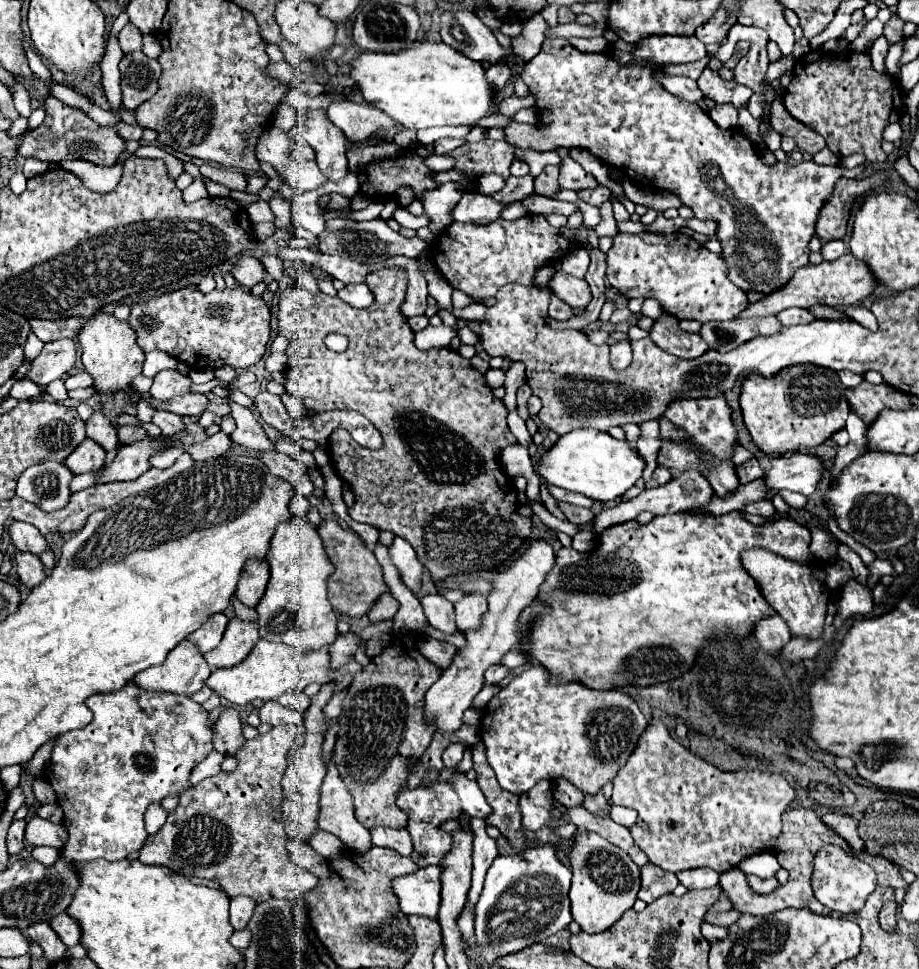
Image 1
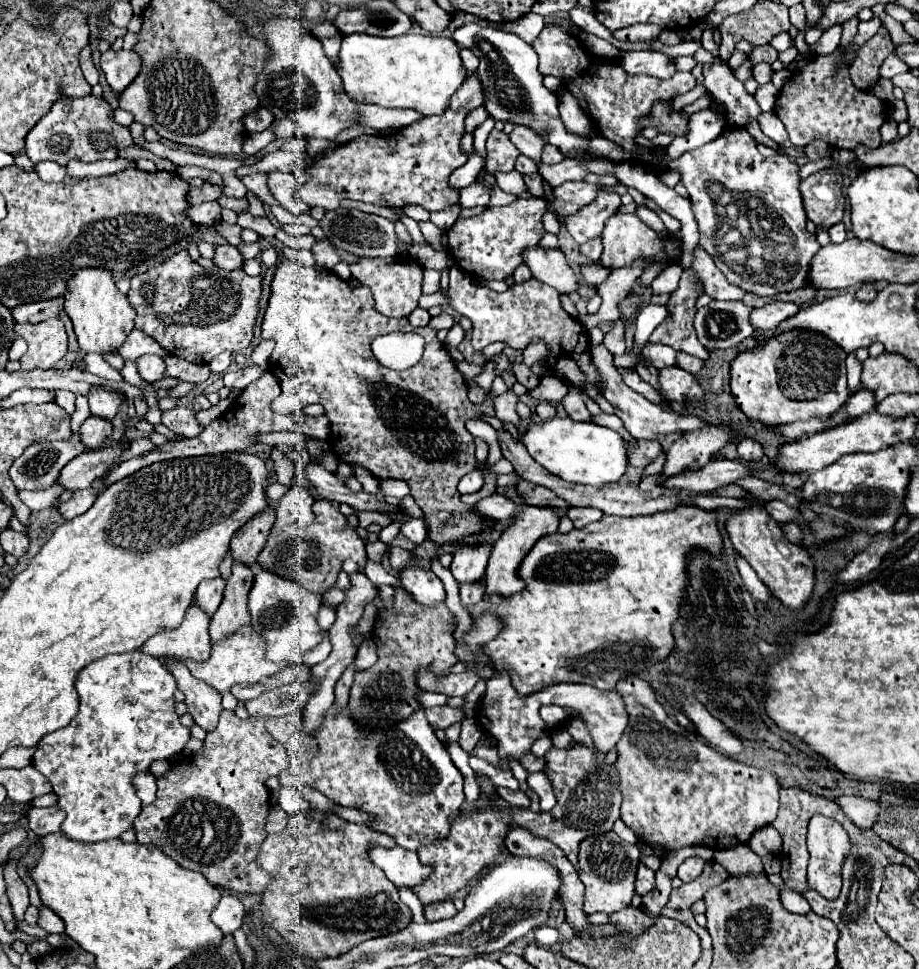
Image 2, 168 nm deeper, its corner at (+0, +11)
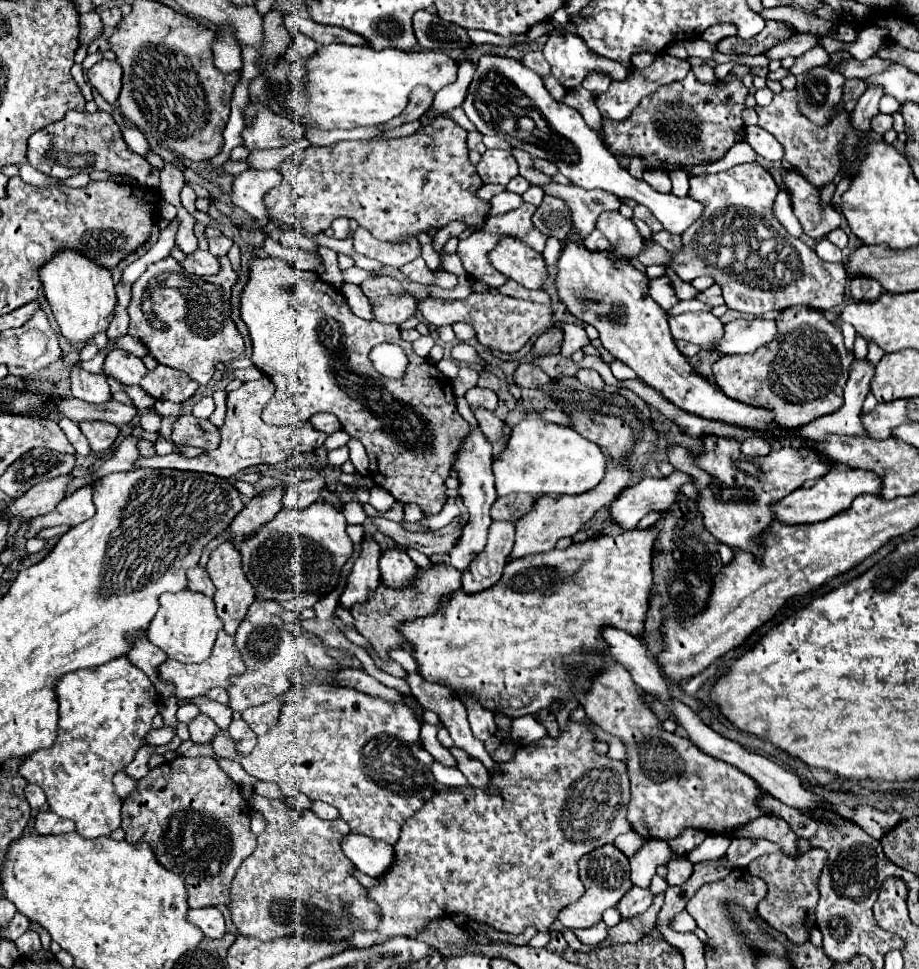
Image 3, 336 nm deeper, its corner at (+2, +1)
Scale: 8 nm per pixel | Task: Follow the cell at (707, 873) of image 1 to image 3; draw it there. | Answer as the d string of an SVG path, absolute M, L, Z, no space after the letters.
M673 859L667 865L667 883L669 885L683 885L693 875L693 863L687 859Z

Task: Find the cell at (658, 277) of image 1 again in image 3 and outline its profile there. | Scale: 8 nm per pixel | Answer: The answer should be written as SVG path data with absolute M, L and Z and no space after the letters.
M605 211L597 219L597 229L611 243L611 257L615 259L635 259L641 253L643 237L639 235L635 223L625 219L619 211Z

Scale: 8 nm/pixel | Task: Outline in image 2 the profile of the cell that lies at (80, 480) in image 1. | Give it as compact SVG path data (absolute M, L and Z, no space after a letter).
M53 485L49 487L47 491L21 491L21 501L33 509L33 511L39 511L39 509L45 509L53 503L55 497L59 497L63 493L63 489L59 485Z

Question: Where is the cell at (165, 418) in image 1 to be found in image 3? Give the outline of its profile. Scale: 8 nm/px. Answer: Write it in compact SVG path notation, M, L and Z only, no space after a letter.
M181 415L173 423L171 441L175 445L193 445L209 451L219 445L219 429L209 419L199 419L195 415Z

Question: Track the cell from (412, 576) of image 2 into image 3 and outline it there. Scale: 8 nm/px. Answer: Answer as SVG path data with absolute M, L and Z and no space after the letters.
M401 549L385 551L379 559L381 567L381 581L387 583L387 587L409 587L419 577L417 563Z

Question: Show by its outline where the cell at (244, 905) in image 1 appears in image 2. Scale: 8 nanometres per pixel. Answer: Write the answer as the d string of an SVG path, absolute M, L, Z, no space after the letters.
M223 893L219 903L215 905L213 913L211 913L211 921L223 931L223 933L233 933L243 925L243 917L245 917L245 909L241 905L241 901L233 895Z

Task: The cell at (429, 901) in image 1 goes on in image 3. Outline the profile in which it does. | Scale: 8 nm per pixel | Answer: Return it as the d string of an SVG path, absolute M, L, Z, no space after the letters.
M349 833L345 837L343 853L353 861L359 871L375 879L385 875L385 871L395 863L395 851L391 845L355 833Z

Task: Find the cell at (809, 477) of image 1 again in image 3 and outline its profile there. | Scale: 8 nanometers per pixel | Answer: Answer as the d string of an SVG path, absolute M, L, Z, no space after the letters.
M673 471L669 477L645 477L643 481L623 489L613 507L611 519L625 531L633 529L637 521L651 511L667 511L681 493L685 483L695 483L695 479L683 471Z

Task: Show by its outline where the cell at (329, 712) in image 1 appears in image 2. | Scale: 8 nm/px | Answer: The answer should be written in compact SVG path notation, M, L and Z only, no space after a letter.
M367 637L367 639L361 643L359 651L357 651L355 665L357 665L357 669L365 669L365 667L373 665L375 661L377 661L377 653L375 653L375 641L373 641L371 637Z

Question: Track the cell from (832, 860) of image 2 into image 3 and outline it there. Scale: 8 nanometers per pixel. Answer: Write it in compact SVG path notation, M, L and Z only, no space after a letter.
M813 847L797 859L791 859L783 853L773 853L773 855L763 855L761 859L755 859L747 867L751 875L761 877L769 887L769 893L759 903L757 911L773 929L777 929L777 931L783 929L783 933L793 943L809 939L809 933L805 933L805 913L815 911L815 905L819 901L819 877L821 877L821 871L823 871L827 859L829 859L829 853L825 849Z

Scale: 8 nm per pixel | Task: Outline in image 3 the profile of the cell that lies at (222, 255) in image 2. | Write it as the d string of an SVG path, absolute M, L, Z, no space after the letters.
M195 251L193 255L187 255L187 259L181 263L185 271L195 273L199 277L203 275L217 275L221 271L221 263L217 257L213 257L209 251Z

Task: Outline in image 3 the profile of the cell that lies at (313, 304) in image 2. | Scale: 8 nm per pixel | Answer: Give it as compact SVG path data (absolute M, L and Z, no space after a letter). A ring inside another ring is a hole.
M255 257L251 261L251 273L249 273L249 283L245 285L243 289L243 297L241 297L241 319L247 323L249 331L251 331L251 341L253 341L253 355L251 355L251 361L253 365L263 371L269 379L273 379L275 383L275 395L273 399L267 403L267 407L263 409L263 421L267 425L293 425L297 419L299 421L307 421L311 415L315 413L331 413L335 415L341 425L343 425L343 431L351 437L351 439L357 439L363 443L365 451L367 451L367 457L369 457L369 477L373 479L375 485L383 487L385 491L389 491L399 503L415 503L419 505L425 515L437 515L443 505L447 503L447 487L445 487L445 479L449 477L449 469L453 467L453 459L457 455L457 447L461 447L461 443L465 441L465 435L469 435L469 423L457 413L457 407L455 407L455 393L453 393L453 387L451 383L447 381L445 375L441 375L437 369L435 369L435 363L431 363L429 359L425 357L419 357L415 355L413 351L413 345L403 341L401 335L399 335L399 327L397 325L379 325L379 323L373 323L373 321L365 321L365 319L359 319L357 315L351 313L343 293L339 289L335 289L333 285L325 283L323 279L319 279L317 273L313 271L299 271L297 267L293 267L289 261L283 261L283 259L259 259ZM379 343L395 343L399 347L405 349L407 357L409 357L409 367L407 367L407 373L403 379L399 381L393 381L393 379L387 379L383 375L379 375L371 361L369 361L369 351L379 345Z

